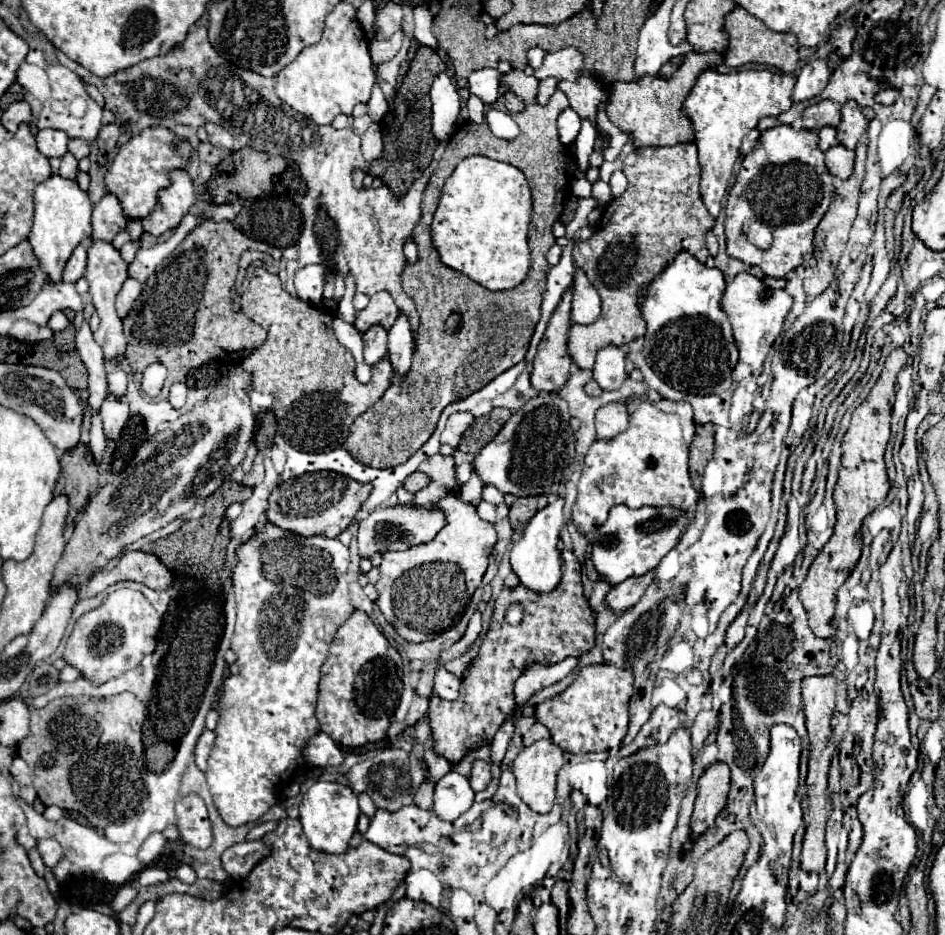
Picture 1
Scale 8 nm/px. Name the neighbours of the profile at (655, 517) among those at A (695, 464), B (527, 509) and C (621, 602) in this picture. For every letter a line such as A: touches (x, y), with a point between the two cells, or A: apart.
A: apart
B: apart
C: touches (633, 576)

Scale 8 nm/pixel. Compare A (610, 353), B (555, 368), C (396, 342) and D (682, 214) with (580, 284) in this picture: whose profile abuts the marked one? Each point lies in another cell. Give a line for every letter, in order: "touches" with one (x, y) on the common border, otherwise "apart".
A: apart
B: touches (571, 304)
C: apart
D: touches (599, 298)

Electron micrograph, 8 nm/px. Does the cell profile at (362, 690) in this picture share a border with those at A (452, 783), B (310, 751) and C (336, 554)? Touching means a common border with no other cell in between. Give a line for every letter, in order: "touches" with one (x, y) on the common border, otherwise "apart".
A: apart
B: touches (332, 738)
C: touches (322, 666)

